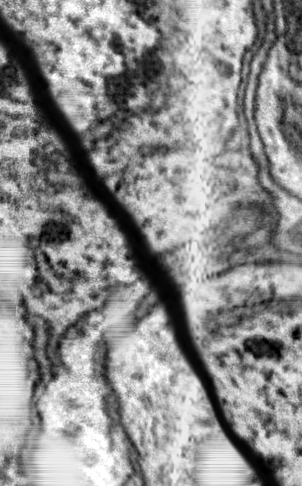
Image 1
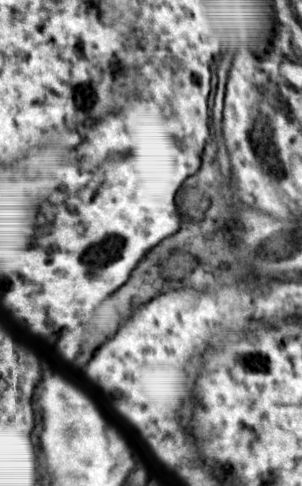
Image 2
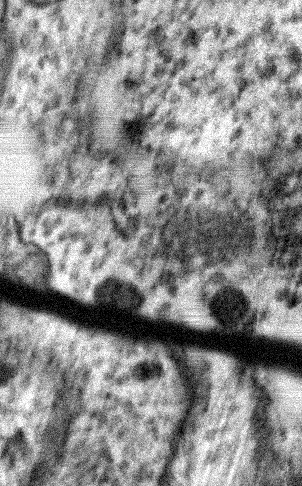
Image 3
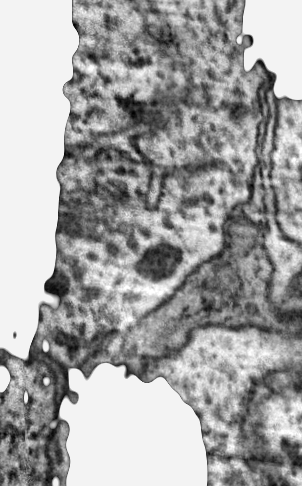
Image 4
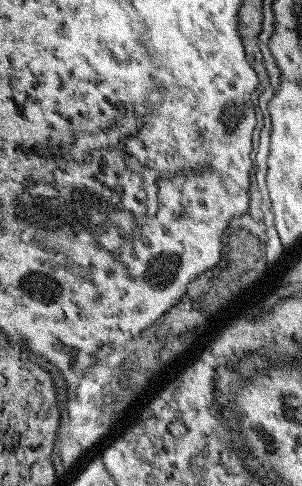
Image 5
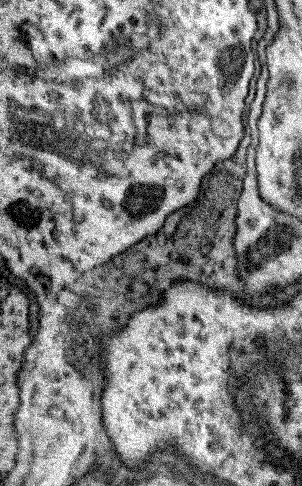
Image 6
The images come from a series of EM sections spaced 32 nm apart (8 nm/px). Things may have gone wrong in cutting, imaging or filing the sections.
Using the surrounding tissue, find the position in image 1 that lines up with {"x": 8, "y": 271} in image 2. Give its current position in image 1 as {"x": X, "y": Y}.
{"x": 71, "y": 219}

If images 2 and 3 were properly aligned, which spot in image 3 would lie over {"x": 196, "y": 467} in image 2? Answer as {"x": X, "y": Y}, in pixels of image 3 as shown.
{"x": 67, "y": 458}

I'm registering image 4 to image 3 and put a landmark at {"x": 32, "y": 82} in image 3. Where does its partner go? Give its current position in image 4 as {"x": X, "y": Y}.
{"x": 234, "y": 55}

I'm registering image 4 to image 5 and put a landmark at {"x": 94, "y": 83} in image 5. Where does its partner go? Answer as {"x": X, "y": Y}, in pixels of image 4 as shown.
{"x": 103, "y": 82}

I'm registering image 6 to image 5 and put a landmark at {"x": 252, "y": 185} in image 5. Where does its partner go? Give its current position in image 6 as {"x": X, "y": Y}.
{"x": 243, "y": 129}

